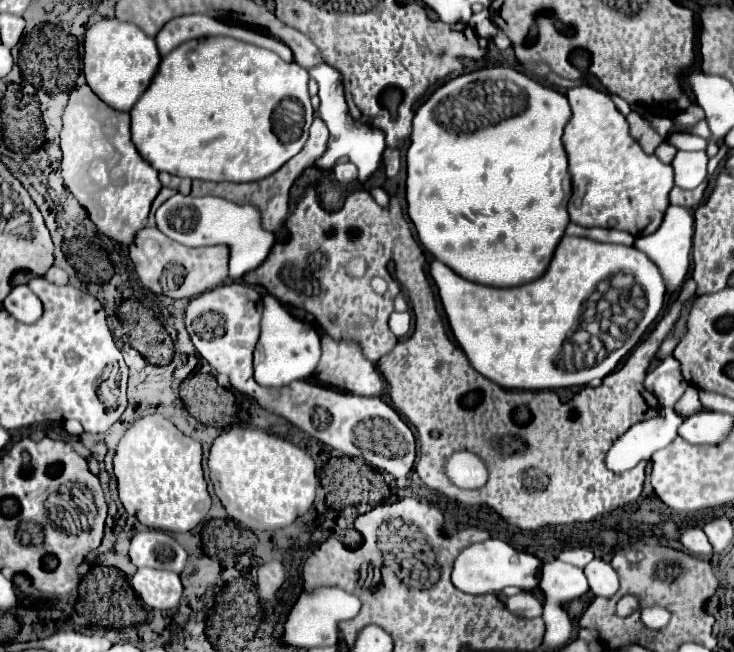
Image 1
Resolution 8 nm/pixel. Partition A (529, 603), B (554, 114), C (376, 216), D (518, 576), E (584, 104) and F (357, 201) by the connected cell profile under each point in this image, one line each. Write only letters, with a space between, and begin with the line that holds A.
A
B
C F
D
E

